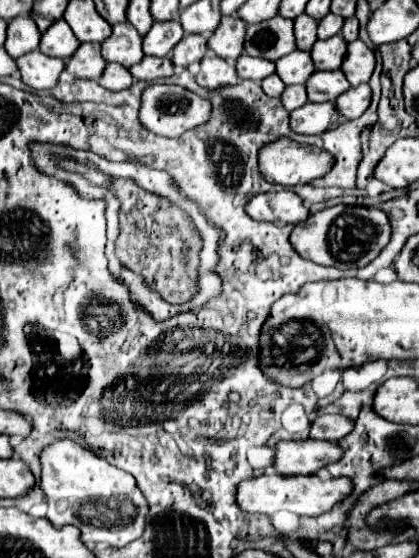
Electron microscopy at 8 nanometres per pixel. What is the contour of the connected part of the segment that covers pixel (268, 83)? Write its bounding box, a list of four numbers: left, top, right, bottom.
[263,74,285,96]

